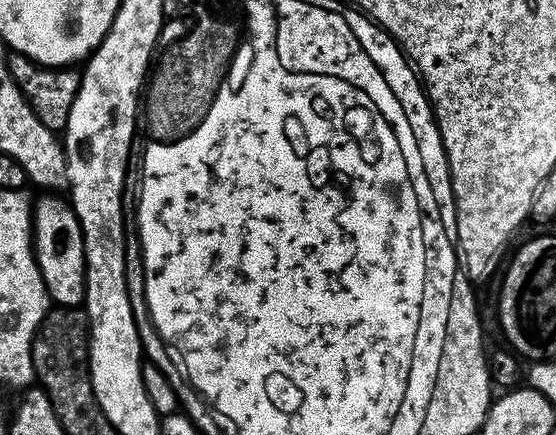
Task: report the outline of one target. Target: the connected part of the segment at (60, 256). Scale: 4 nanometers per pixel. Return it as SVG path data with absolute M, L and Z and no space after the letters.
M40 195L32 207L32 244L36 255L36 270L40 272L40 282L46 287L49 298L57 306L74 309L84 304L86 295L86 271L84 270L84 240L78 215L72 210L71 200L64 201L60 195Z

